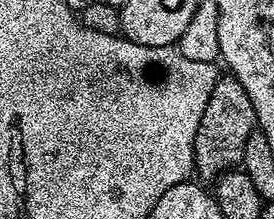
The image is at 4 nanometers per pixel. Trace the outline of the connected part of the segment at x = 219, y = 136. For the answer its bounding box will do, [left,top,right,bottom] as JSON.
[193,74,257,182]

